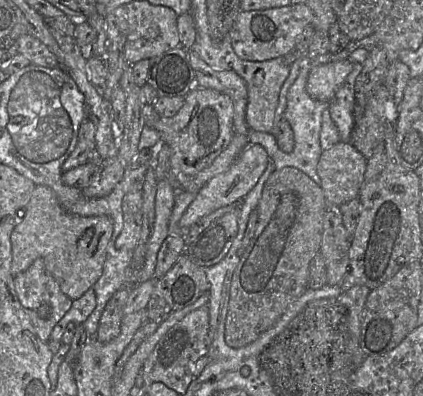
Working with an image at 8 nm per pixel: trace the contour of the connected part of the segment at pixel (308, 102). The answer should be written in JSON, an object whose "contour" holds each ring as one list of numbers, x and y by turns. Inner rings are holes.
{"contour":[[306,57,306,64,304,64,304,66,301,68,298,77,296,78,295,82,291,85,287,94,287,106,284,112,284,119,289,123,294,134,295,145,293,151,290,153,285,153,281,151,277,145,277,140,275,135,270,132,259,132,250,129,248,133,248,138,250,144,259,144,266,150,270,161,275,165,276,169,282,169,284,167,297,168,302,172,304,172,306,175,308,175,314,182,316,182,318,185,321,186,321,179,317,172,319,159,323,152,320,145,320,132,322,126,322,114,325,110,329,108,330,102,322,102,315,100,308,94,306,90,306,84,311,69,312,66,310,64,307,64,307,57]]}

